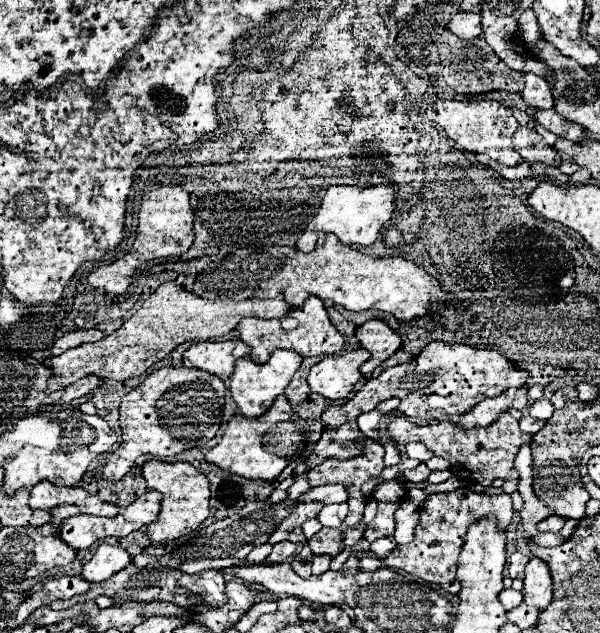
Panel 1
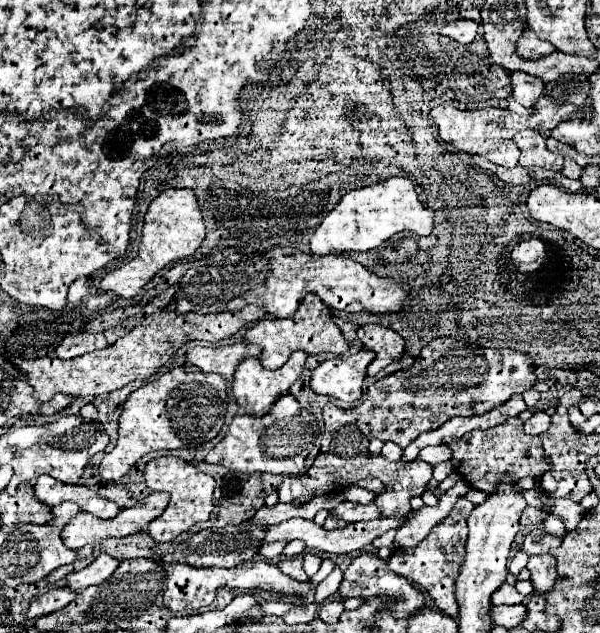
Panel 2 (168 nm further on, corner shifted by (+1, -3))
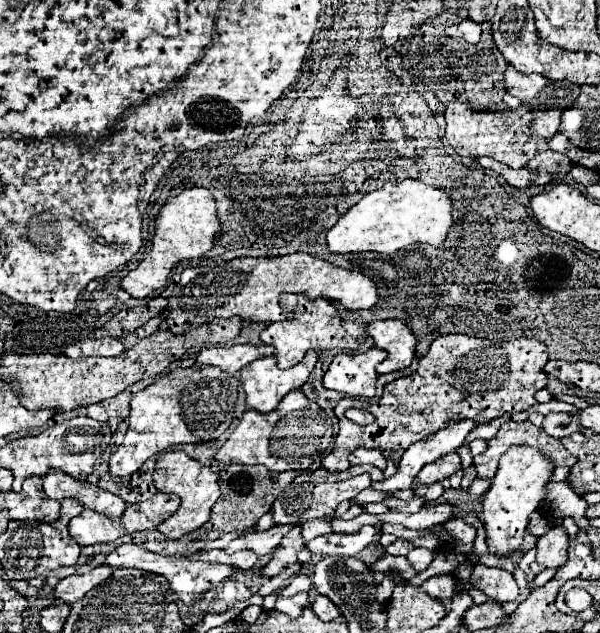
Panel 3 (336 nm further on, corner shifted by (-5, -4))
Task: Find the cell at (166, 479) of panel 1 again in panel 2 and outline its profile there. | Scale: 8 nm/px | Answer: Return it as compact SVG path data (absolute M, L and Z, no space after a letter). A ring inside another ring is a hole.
M165 455L147 463L145 481L147 481L147 487L153 491L171 493L171 503L165 509L165 513L157 521L149 523L149 535L155 541L173 541L177 535L185 533L195 523L203 523L209 519L213 511L213 489L215 489L215 479L211 475L205 475L203 471L185 463L179 457Z

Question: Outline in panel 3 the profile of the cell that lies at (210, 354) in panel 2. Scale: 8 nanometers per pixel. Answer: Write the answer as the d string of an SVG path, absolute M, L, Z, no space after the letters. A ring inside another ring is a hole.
M235 344L227 348L211 346L211 348L203 348L197 354L197 362L217 366L229 374L237 374L243 366L263 356L273 356L273 346L265 346L265 344L259 344L259 348L253 344Z

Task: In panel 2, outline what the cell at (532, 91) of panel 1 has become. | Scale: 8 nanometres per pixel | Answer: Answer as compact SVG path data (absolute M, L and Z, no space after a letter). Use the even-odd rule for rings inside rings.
M509 73L511 77L511 87L513 87L513 99L517 103L521 103L523 107L531 107L535 105L537 97L541 97L543 93L543 81L535 75L529 75L529 73Z

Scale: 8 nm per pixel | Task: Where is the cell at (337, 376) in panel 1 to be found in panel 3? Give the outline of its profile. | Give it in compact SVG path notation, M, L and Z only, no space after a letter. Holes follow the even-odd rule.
M371 348L363 354L337 354L323 376L323 386L343 392L353 398L375 396L377 372L375 366L387 358L381 348Z

